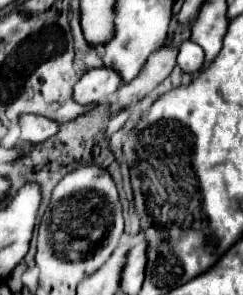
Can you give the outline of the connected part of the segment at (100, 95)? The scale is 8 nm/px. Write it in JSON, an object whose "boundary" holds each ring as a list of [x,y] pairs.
{"boundary":[[[95,68],[81,76],[75,84],[75,100],[79,104],[99,104],[109,98],[121,84],[121,76],[111,68]]]}

